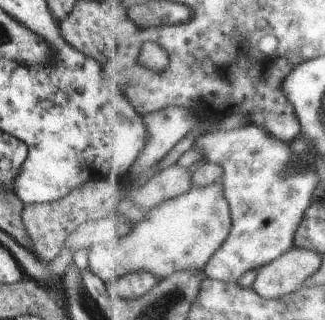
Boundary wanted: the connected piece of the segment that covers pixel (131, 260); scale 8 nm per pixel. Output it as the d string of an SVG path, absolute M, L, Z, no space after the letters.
M224 183L214 186L195 186L185 194L166 200L165 204L151 209L147 216L135 225L130 235L118 243L112 243L106 257L104 251L90 253L88 267L104 283L112 278L120 279L134 272L147 271L159 277L169 278L178 272L204 271L216 252L226 243L233 231L233 206L228 199Z

